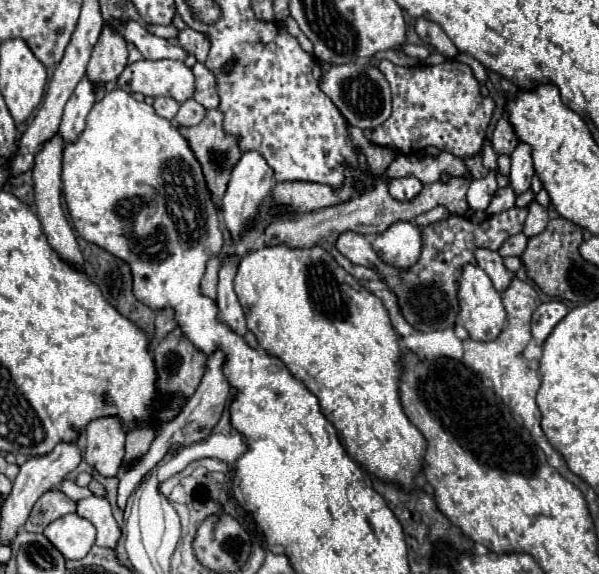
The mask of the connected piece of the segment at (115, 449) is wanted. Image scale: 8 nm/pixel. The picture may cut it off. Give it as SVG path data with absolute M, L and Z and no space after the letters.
M104 415L86 427L84 459L104 477L114 477L122 467L124 457L124 427L120 417Z

